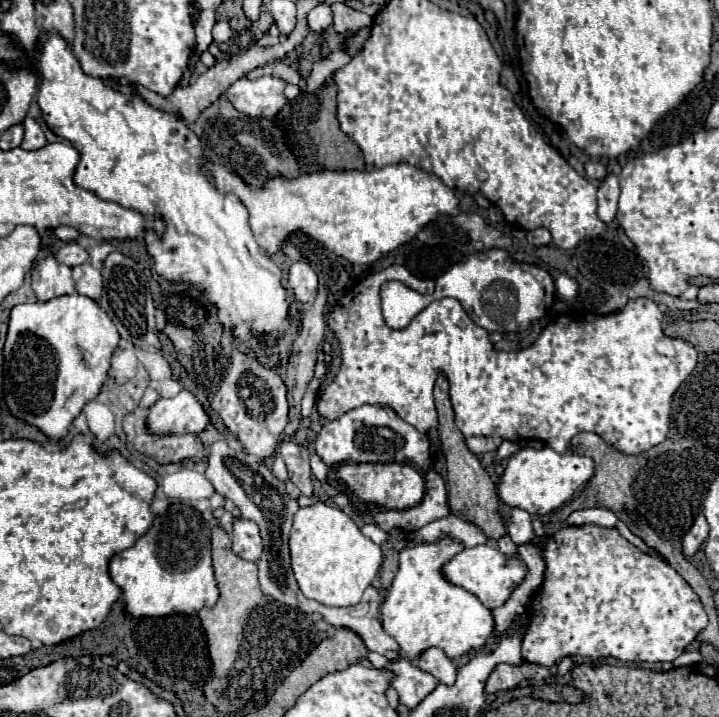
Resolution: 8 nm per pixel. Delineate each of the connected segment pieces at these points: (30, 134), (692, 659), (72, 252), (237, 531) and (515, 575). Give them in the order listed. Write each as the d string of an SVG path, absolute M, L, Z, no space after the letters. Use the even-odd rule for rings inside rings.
M25 117L23 125L25 125L25 137L23 137L23 143L21 143L23 149L29 149L31 151L31 149L41 149L41 147L47 145L45 133L43 133L41 125L35 119Z
M685 651L673 661L673 667L687 667L687 665L695 665L699 661L701 661L701 653L699 651Z
M65 243L57 253L55 253L55 259L67 267L77 267L81 263L85 263L89 259L87 251L77 245L77 243Z
M235 519L231 541L233 541L233 553L243 561L257 561L261 557L263 545L257 523L247 519Z
M477 545L477 547L465 547L461 553L457 553L455 557L451 557L443 567L441 567L443 577L457 587L463 587L465 591L473 593L479 597L479 601L487 607L499 607L503 605L511 591L525 579L527 575L527 567L521 559L511 559L507 555L503 555L499 549L495 549L493 545Z

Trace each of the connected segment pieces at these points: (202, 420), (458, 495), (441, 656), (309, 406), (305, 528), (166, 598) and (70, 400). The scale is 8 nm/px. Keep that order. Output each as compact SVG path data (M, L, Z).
M187 389L173 399L157 399L149 407L149 415L145 419L145 427L151 435L201 433L207 423L207 413Z
M439 373L435 381L435 407L439 413L439 433L441 433L443 453L447 459L447 491L449 491L451 513L463 521L477 525L485 533L487 541L499 541L501 537L507 535L507 527L503 517L499 515L499 497L495 493L495 483L491 481L481 461L469 451L463 433L455 425L453 407L449 401L449 381L443 373Z
M431 647L431 649L423 651L421 657L417 659L417 665L419 665L421 671L431 673L443 685L453 685L455 683L455 675L457 675L455 663L451 659L447 659L445 653L437 647Z
M313 377L313 379L311 380L311 382L309 383L307 390L305 392L305 395L302 399L301 402L301 415L303 417L309 417L314 405L316 403L316 396L317 393L320 389L320 387L322 386L322 384L325 382L326 377L322 377L320 379L317 379L315 377Z
M323 501L301 507L295 513L289 549L291 567L303 595L329 607L357 605L365 587L371 585L379 573L383 561L381 547L365 537L345 511Z
M173 503L165 513L155 515L147 533L137 537L133 547L111 557L109 575L115 585L121 587L125 609L131 617L165 617L171 613L193 615L203 607L213 607L213 603L217 603L219 591L211 567L211 527L195 507Z
M63 295L51 301L37 301L33 305L15 305L11 309L9 331L5 341L5 373L7 383L3 385L3 395L7 409L13 417L37 427L49 439L61 441L69 433L69 425L81 413L85 403L95 399L107 379L109 361L113 351L117 349L119 333L113 327L113 321L101 311L101 307L93 299L85 299L83 295Z

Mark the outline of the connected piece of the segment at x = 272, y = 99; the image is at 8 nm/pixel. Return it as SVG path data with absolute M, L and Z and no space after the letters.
M265 75L255 81L241 77L227 89L227 97L237 111L249 117L271 119L287 103L283 95L285 85L287 83L283 79L273 77L273 75Z

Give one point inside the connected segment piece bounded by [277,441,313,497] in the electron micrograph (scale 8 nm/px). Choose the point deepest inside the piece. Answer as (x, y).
(296, 458)

